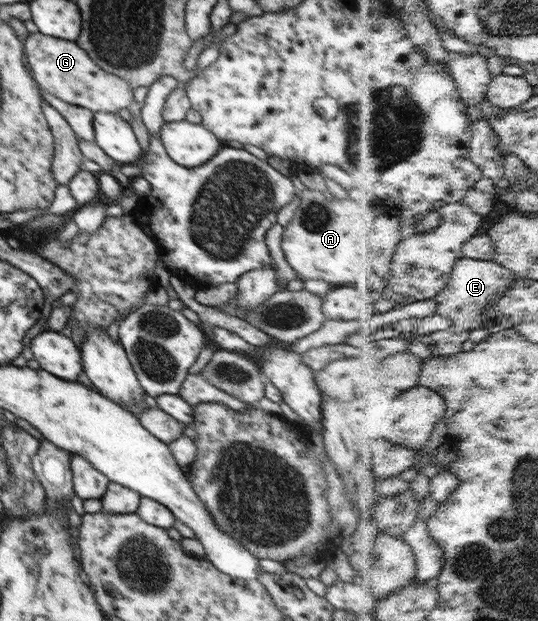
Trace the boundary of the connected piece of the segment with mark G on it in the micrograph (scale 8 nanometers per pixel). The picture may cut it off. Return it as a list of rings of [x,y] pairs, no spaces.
[[[40,32],[30,34],[23,44],[28,57],[30,71],[42,91],[93,112],[118,113],[122,108],[129,109],[135,100],[134,89],[117,75],[104,71],[75,42],[58,39]]]

